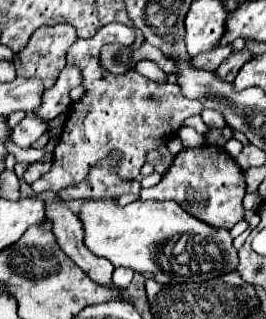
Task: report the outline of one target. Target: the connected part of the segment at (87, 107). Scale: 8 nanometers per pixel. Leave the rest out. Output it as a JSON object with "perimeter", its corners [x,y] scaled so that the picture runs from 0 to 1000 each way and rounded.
{"perimeter":[[[429,69],[380,88],[357,116],[289,122],[252,154],[252,204],[289,204],[305,216],[320,241],[312,273],[335,292],[267,335],[267,361],[199,473],[207,498],[192,536],[117,580],[139,611],[169,599],[214,605],[222,592],[312,567],[335,530],[365,505],[410,492],[425,467],[447,467],[462,480],[462,498],[447,511],[447,555],[515,561],[553,505],[553,480],[605,455],[628,455],[703,367],[756,354],[756,317],[703,310],[680,279],[665,279],[665,266],[590,266],[515,223],[485,223],[462,241],[440,241],[380,216],[372,169],[387,144],[425,135],[489,144],[504,129],[508,103],[492,88]]]}

